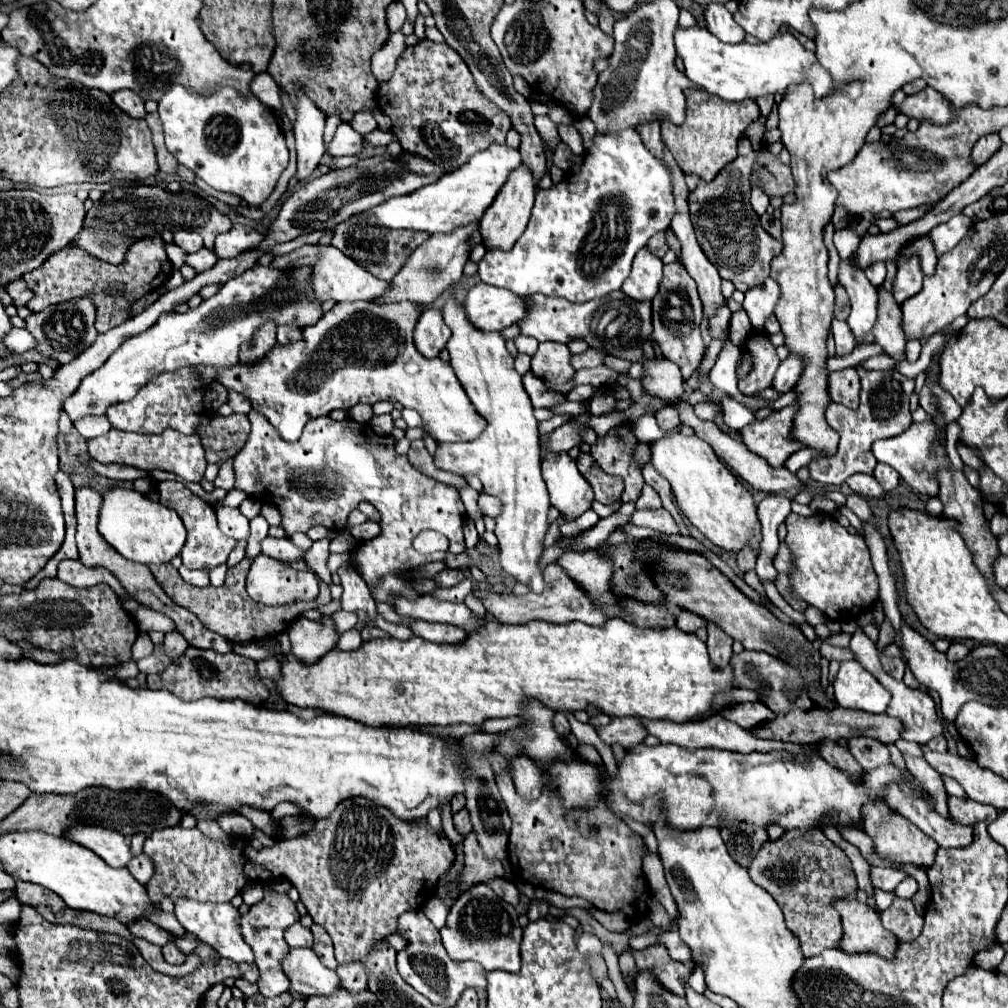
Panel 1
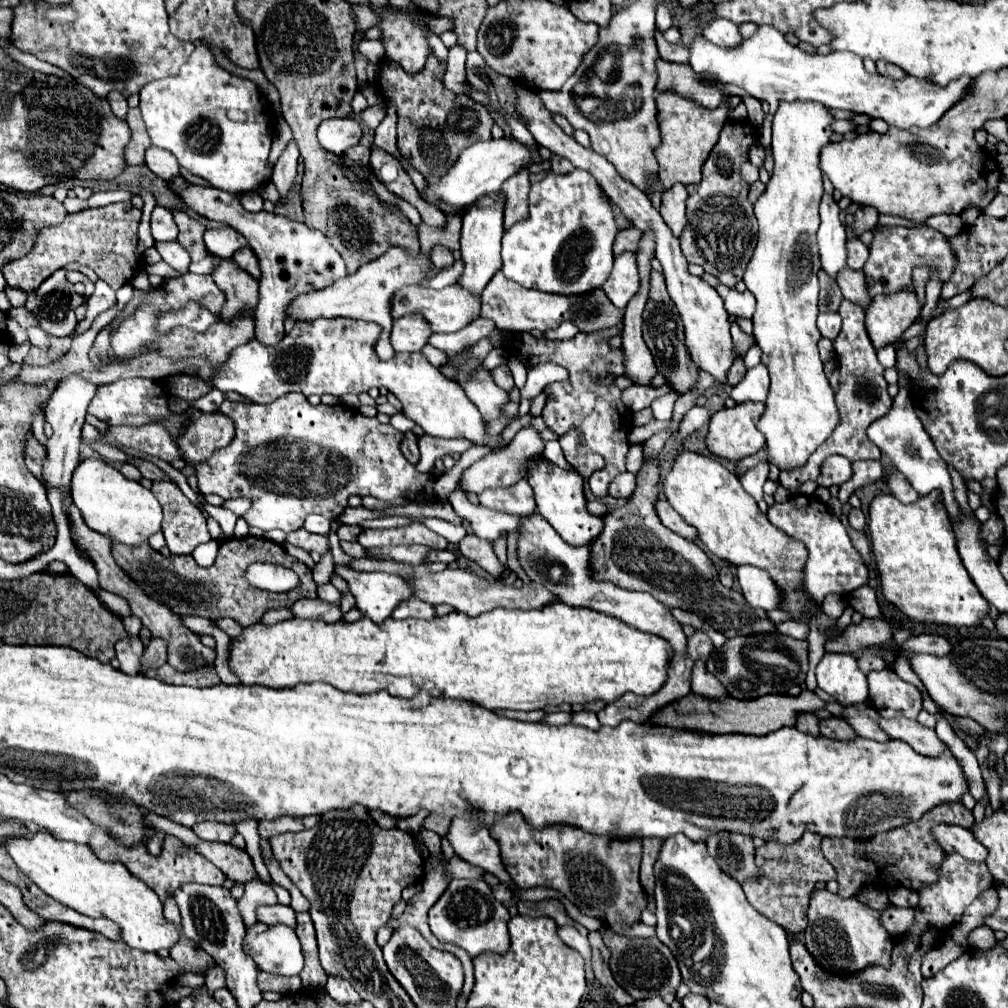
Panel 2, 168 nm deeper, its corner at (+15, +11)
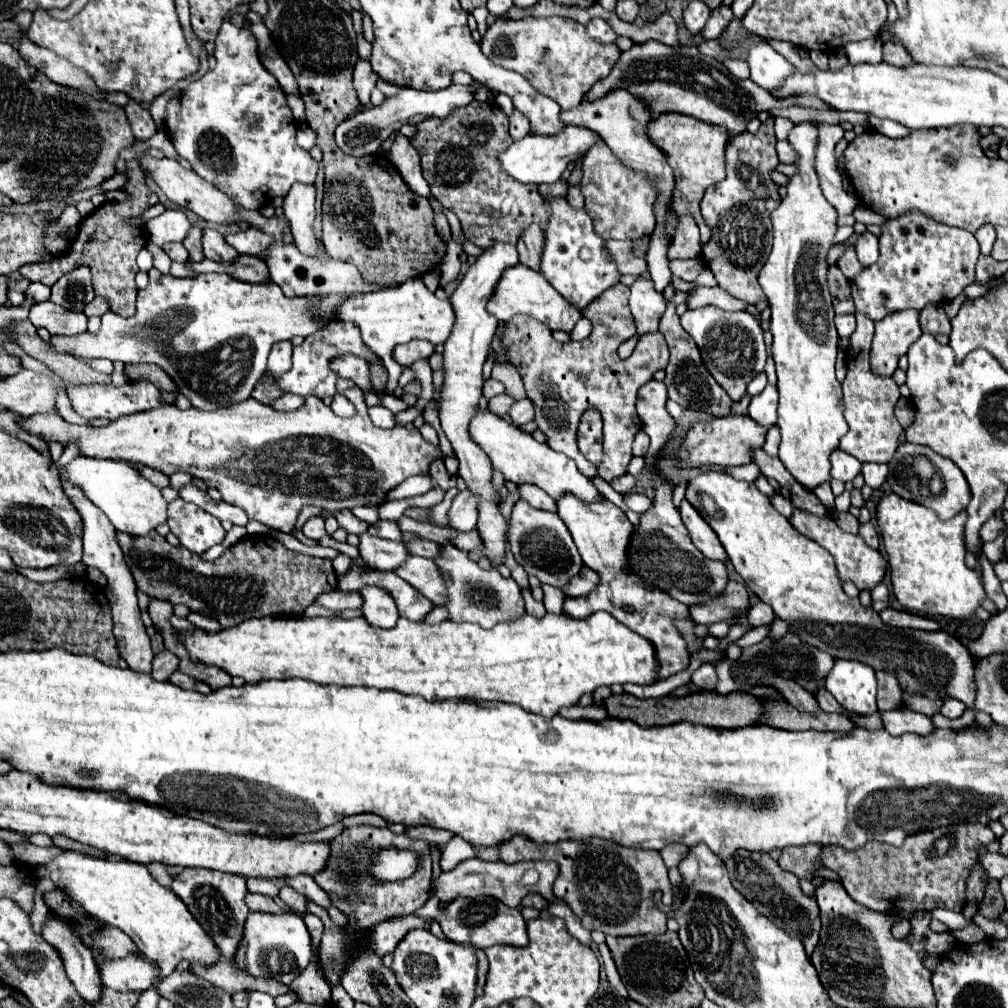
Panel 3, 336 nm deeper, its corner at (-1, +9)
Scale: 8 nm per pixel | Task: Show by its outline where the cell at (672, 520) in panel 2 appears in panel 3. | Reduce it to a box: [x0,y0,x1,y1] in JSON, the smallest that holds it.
[680,502,728,562]

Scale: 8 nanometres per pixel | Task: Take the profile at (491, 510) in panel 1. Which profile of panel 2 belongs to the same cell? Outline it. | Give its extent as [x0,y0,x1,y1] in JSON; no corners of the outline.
[478,480,536,516]

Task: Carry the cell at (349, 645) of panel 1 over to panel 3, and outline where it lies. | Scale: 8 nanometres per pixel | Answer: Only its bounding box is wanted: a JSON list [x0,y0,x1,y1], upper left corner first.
[358,532,408,571]

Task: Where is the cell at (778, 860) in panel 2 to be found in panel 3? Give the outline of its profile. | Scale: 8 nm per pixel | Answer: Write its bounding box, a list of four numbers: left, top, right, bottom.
[778,844,822,894]

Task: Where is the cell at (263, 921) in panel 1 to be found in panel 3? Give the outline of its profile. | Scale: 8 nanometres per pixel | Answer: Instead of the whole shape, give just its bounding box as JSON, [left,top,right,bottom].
[280,886,308,914]

